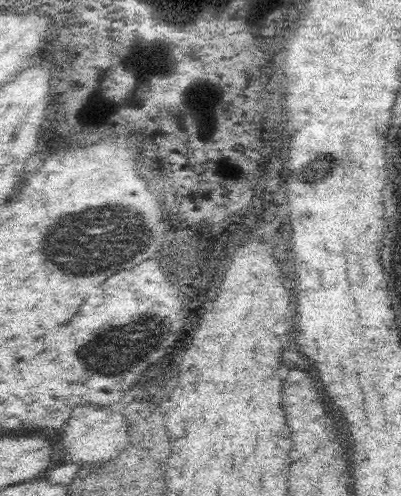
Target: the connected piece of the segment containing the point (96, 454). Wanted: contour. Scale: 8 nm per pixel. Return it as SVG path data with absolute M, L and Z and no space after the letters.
M80 403L71 413L68 425L60 445L64 450L64 462L76 462L79 464L88 462L106 462L115 459L129 445L130 423L124 412L118 412L115 408Z

